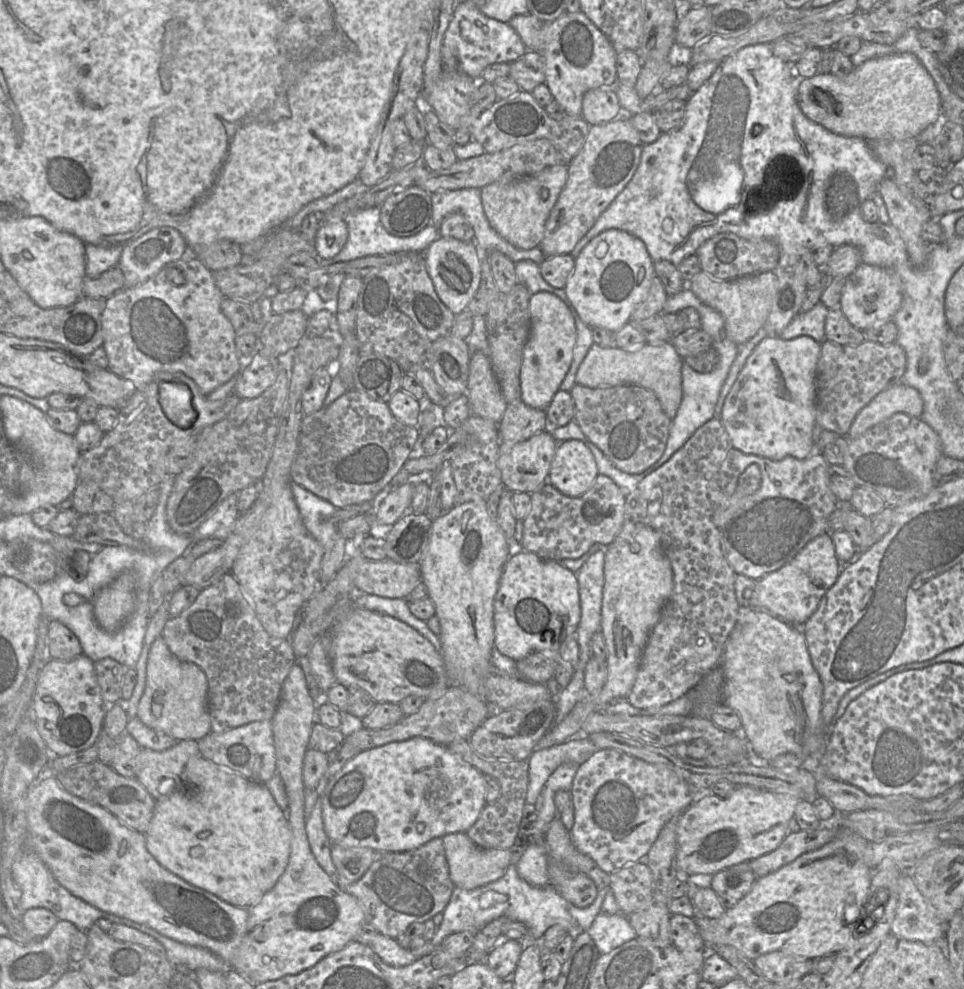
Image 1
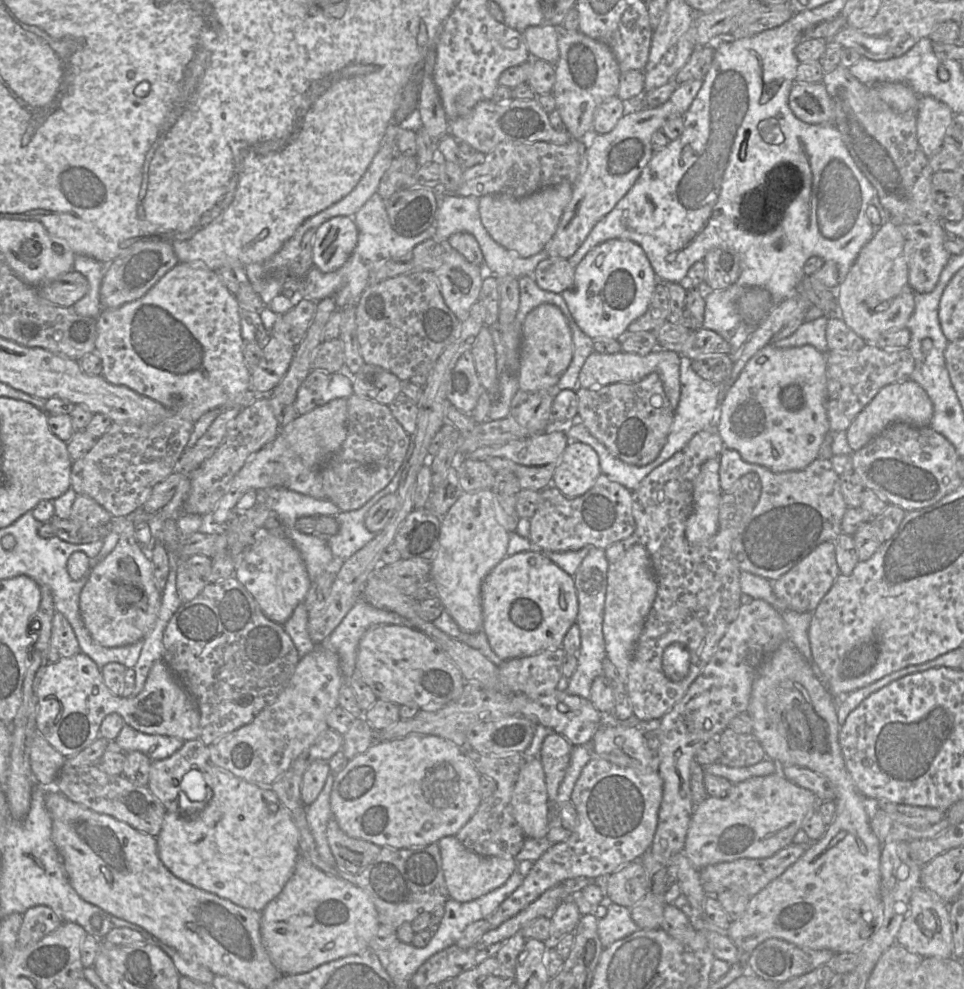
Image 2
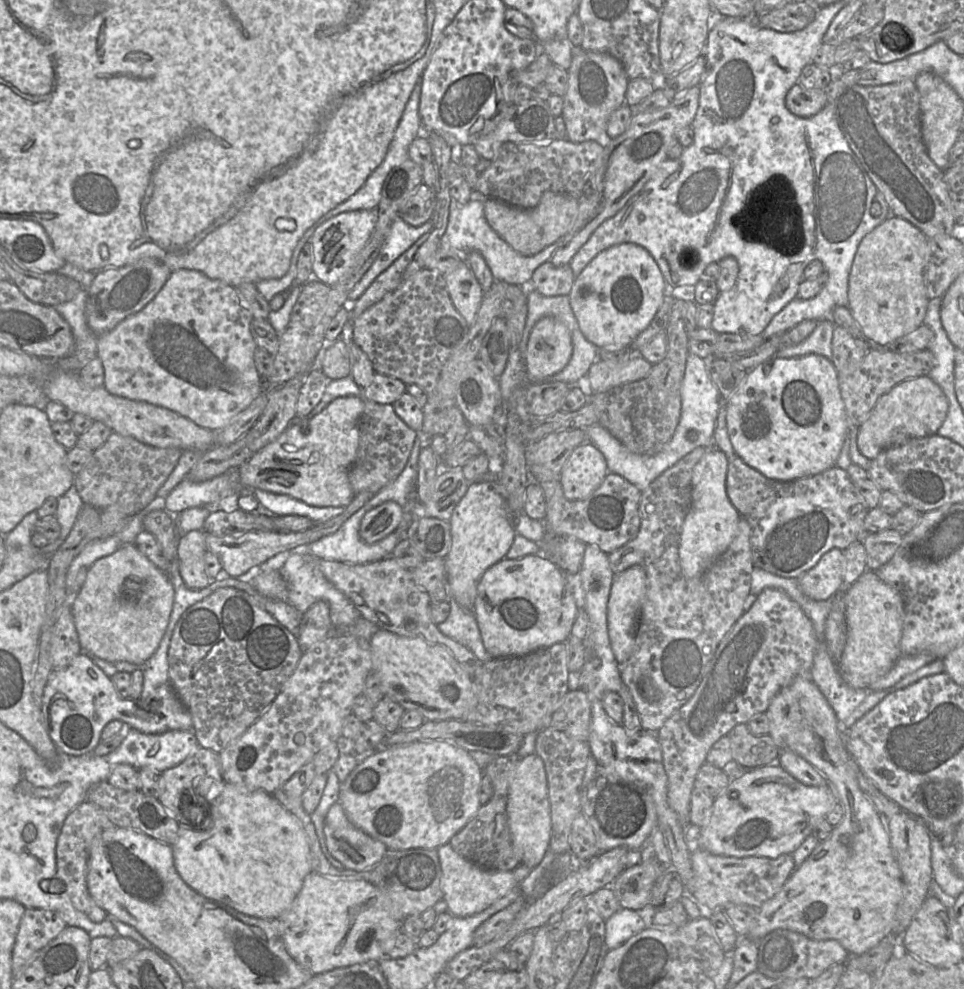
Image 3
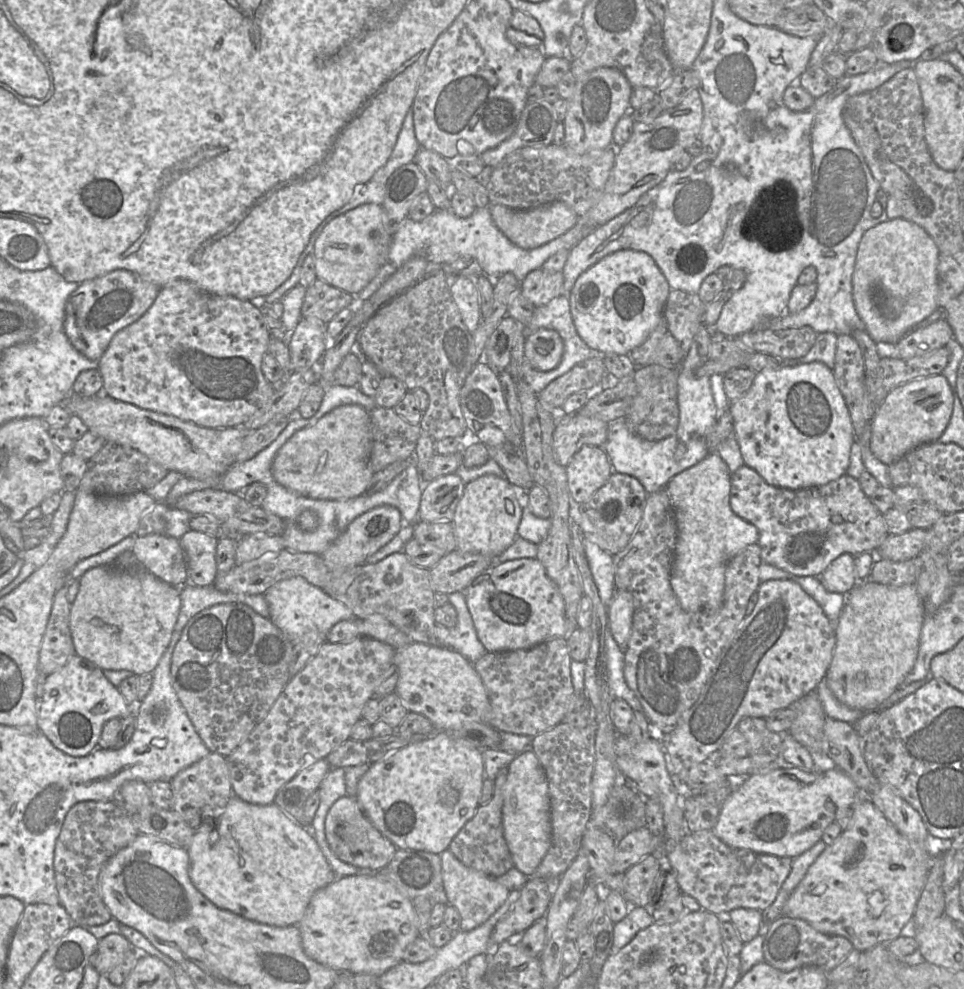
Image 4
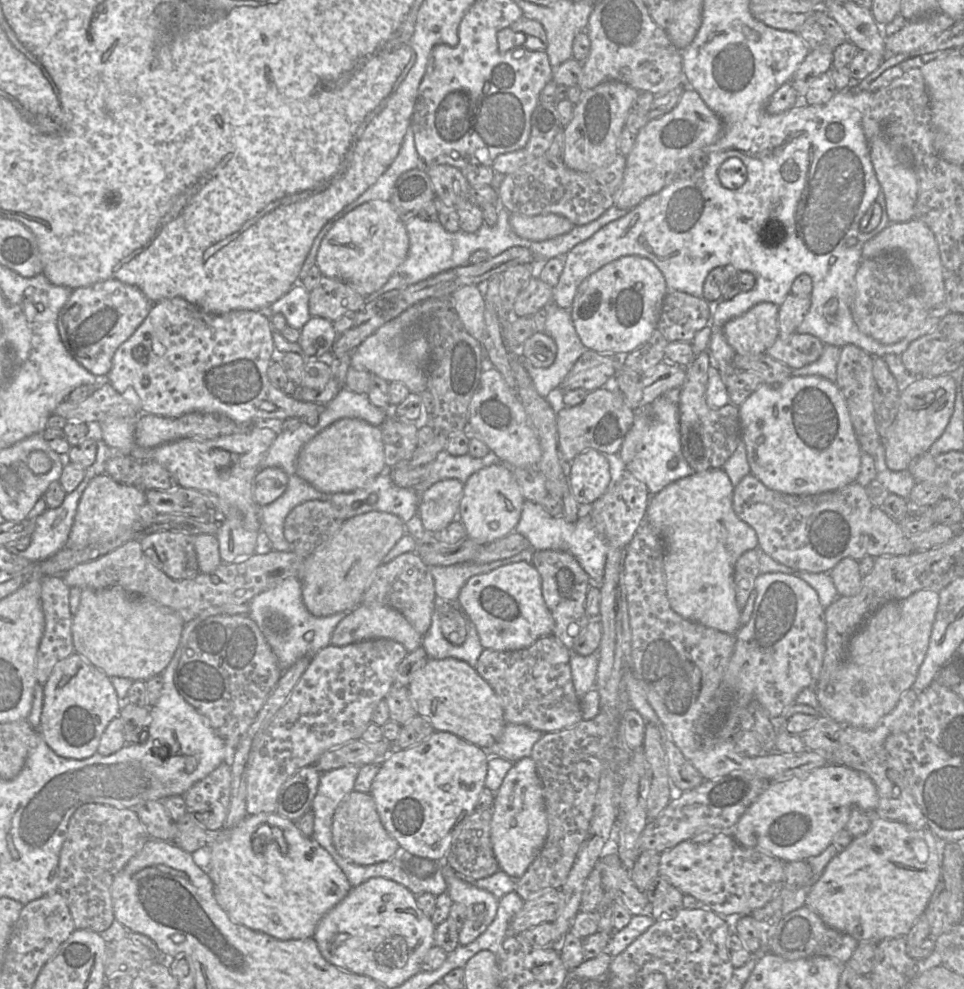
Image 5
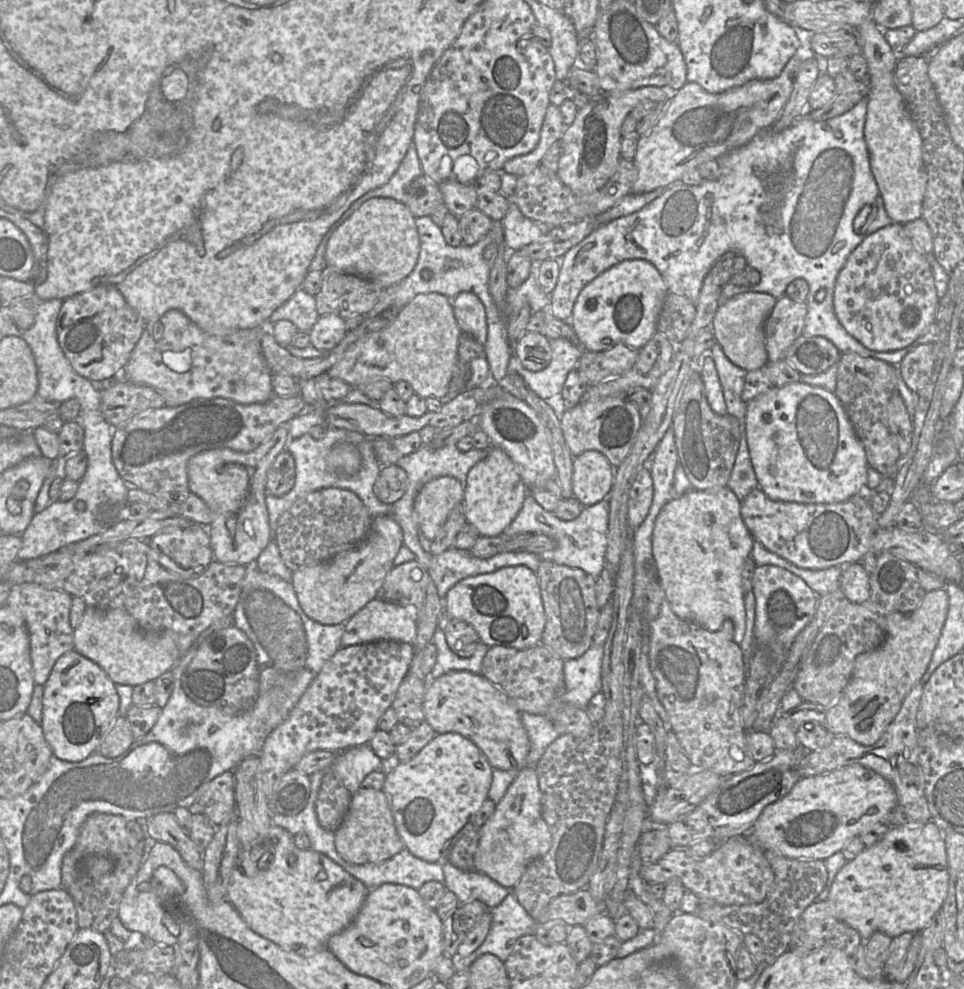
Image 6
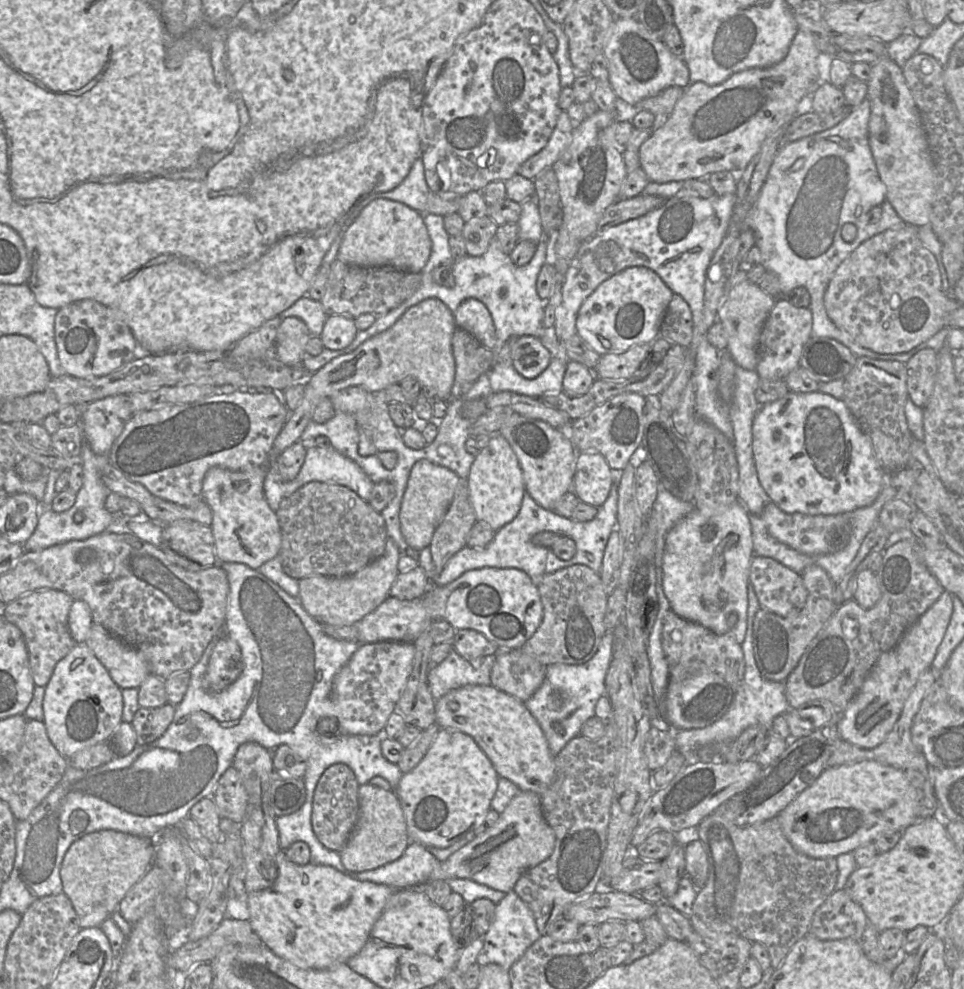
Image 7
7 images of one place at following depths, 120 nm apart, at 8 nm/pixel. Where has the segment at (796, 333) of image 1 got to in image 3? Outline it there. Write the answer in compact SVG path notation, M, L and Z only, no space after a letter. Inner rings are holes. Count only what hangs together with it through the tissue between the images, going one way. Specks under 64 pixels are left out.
M831 320L818 321L814 331L804 341L793 346L781 346L774 356L788 359L808 354L818 354L831 360L834 325Z

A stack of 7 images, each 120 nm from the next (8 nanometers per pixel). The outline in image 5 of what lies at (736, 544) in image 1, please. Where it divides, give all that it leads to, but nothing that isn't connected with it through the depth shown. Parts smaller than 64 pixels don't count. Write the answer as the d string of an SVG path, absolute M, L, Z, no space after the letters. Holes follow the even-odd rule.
M752 473L734 487L733 508L736 515L750 527L758 538L758 547L779 563L799 571L829 573L844 558L860 561L866 556L907 555L913 552L910 536L880 507L868 498L865 488L853 482L840 489L818 495L789 495L767 488Z

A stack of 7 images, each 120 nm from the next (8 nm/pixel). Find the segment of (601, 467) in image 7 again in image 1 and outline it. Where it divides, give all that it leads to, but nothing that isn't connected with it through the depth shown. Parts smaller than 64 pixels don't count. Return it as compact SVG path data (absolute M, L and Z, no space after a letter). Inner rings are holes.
M580 440L559 442L550 465L548 482L568 497L588 491L598 476L595 458Z

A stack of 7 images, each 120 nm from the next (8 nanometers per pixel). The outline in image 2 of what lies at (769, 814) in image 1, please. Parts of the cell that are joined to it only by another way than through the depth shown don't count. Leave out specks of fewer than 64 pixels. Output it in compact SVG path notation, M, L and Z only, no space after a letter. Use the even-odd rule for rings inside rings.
M774 772L732 784L725 797L708 796L694 807L683 852L697 869L740 858L768 858L793 842L819 800L809 789Z

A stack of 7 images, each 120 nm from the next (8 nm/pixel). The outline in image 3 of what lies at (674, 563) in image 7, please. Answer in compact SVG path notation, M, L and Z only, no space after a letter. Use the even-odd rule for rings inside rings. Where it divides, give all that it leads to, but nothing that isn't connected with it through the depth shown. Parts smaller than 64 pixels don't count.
M716 448L708 449L695 465L691 480L691 503L684 519L679 543L679 562L687 578L699 576L728 548L741 518L726 493L728 458Z

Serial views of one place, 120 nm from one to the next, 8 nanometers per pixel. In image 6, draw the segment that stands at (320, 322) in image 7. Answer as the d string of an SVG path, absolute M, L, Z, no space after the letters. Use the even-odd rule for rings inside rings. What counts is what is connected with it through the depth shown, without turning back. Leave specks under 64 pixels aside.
M300 287L288 301L271 314L268 321L273 324L279 320L289 320L298 331L309 333L318 318L315 297Z

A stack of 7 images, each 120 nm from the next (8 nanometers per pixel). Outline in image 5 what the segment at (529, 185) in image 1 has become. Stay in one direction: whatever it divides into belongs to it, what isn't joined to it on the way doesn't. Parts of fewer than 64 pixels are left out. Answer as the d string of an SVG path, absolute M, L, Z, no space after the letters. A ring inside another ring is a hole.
M510 213L509 224L516 235L530 241L557 237L567 233L574 226L567 218L556 214L525 216Z

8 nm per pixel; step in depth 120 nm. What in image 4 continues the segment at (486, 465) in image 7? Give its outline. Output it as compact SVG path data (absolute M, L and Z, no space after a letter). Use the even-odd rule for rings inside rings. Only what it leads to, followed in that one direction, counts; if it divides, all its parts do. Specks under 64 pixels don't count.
M492 474L465 484L463 495L452 519L456 549L496 557L509 547L517 537L522 513L517 500L517 490L507 478Z

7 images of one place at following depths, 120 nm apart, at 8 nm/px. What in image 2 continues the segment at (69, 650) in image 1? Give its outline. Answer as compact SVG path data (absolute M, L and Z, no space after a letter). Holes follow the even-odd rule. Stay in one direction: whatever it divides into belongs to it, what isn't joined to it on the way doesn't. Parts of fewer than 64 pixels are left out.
M55 612L52 619L52 629L48 660L55 663L62 658L69 658L81 652L75 633L67 619Z

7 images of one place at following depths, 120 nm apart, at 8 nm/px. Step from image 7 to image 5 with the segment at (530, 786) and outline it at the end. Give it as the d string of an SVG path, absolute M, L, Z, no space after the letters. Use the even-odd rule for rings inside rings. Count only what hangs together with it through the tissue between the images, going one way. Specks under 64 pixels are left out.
M428 659L413 674L407 688L417 715L429 720L435 731L453 733L482 749L492 746L507 724L499 696L475 668L462 660Z

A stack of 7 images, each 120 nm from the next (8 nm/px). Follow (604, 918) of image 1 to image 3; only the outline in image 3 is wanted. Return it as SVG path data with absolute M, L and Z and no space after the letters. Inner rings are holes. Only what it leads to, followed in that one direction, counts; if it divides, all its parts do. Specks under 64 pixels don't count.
M620 907L605 922L605 940L609 951L621 946L648 926L652 925L643 912Z

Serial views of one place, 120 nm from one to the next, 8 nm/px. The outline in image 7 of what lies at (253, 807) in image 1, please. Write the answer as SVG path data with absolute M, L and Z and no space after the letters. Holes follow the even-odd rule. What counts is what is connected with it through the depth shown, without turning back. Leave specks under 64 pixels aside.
M284 850L276 857L278 876L270 888L248 893L249 923L263 944L280 958L301 969L324 970L334 964L347 963L366 944L373 926L381 916L387 900L395 891L385 884L361 881L329 865L291 862Z

